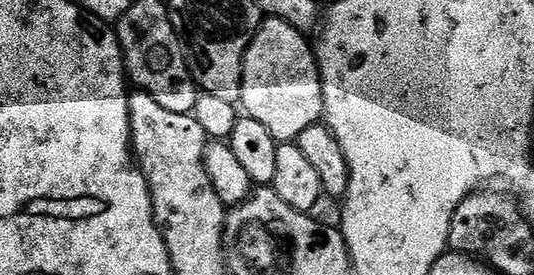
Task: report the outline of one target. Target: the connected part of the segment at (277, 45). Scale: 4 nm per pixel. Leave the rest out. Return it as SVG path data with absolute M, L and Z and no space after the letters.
M266 17L246 52L242 68L241 108L245 116L268 127L279 143L294 143L308 127L319 124L324 117L322 76L318 70L315 50L301 33L284 19Z

